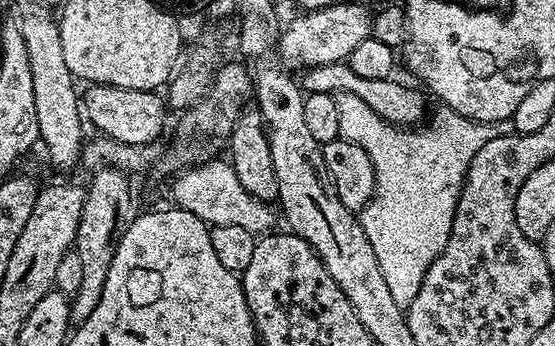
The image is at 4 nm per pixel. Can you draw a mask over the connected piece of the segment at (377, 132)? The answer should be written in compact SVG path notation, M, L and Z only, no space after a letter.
M340 91L335 95L335 100L337 118L341 124L339 138L353 145L361 145L361 149L369 153L375 173L375 188L371 199L363 206L362 211L358 212L359 224L365 229L365 237L369 237L369 245L377 257L377 265L381 265L381 274L385 276L393 301L406 309L413 297L417 297L417 289L421 289L421 281L425 281L429 265L437 261L449 241L449 233L453 229L453 213L457 209L459 194L473 157L477 157L477 152L488 141L493 141L493 137L512 134L511 120L479 123L476 119L465 117L461 111L439 105L436 106L436 111L434 108L426 125L395 127L389 121L377 117L377 113L373 113L373 109L369 109L369 105L361 101L361 97L353 97L353 93Z

